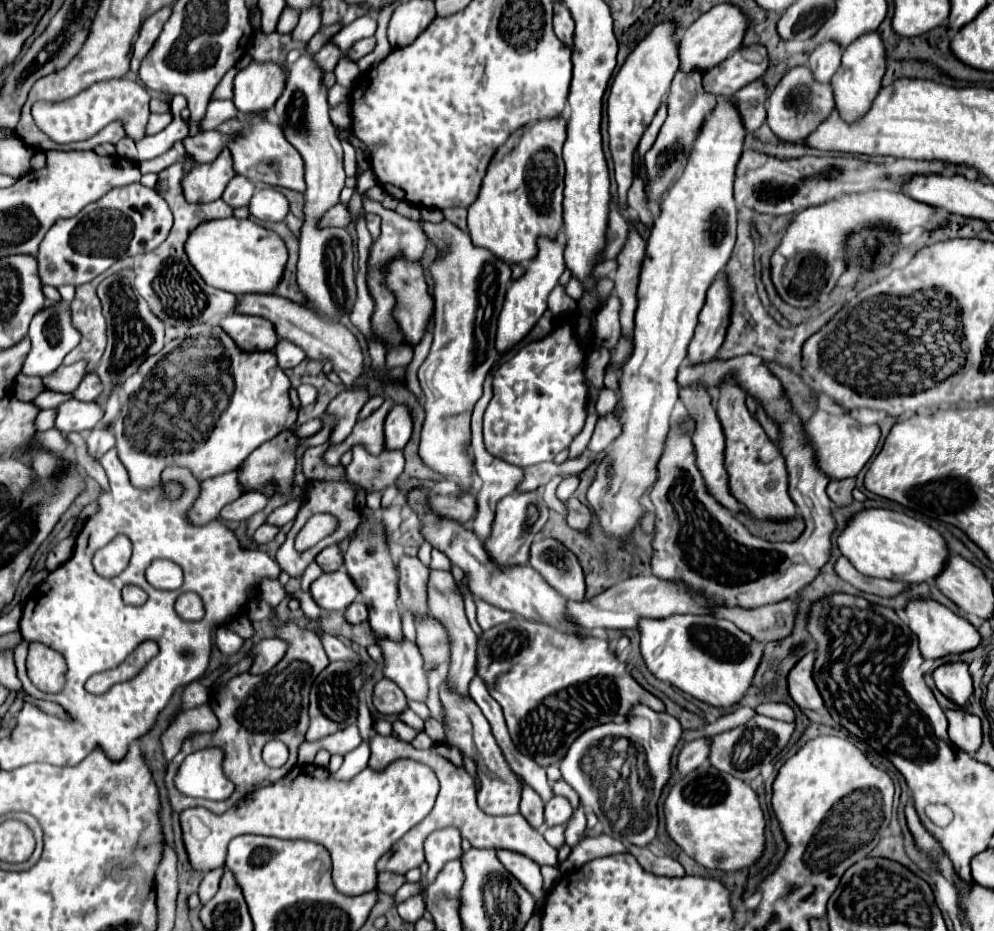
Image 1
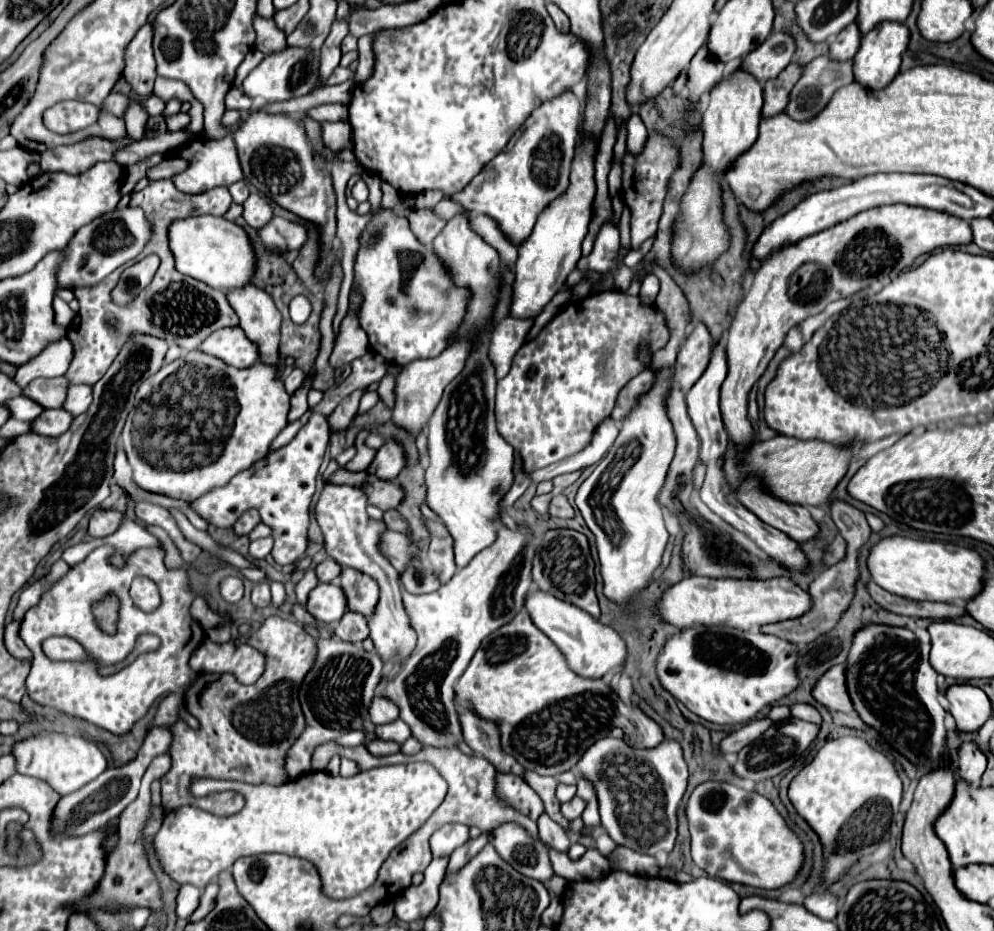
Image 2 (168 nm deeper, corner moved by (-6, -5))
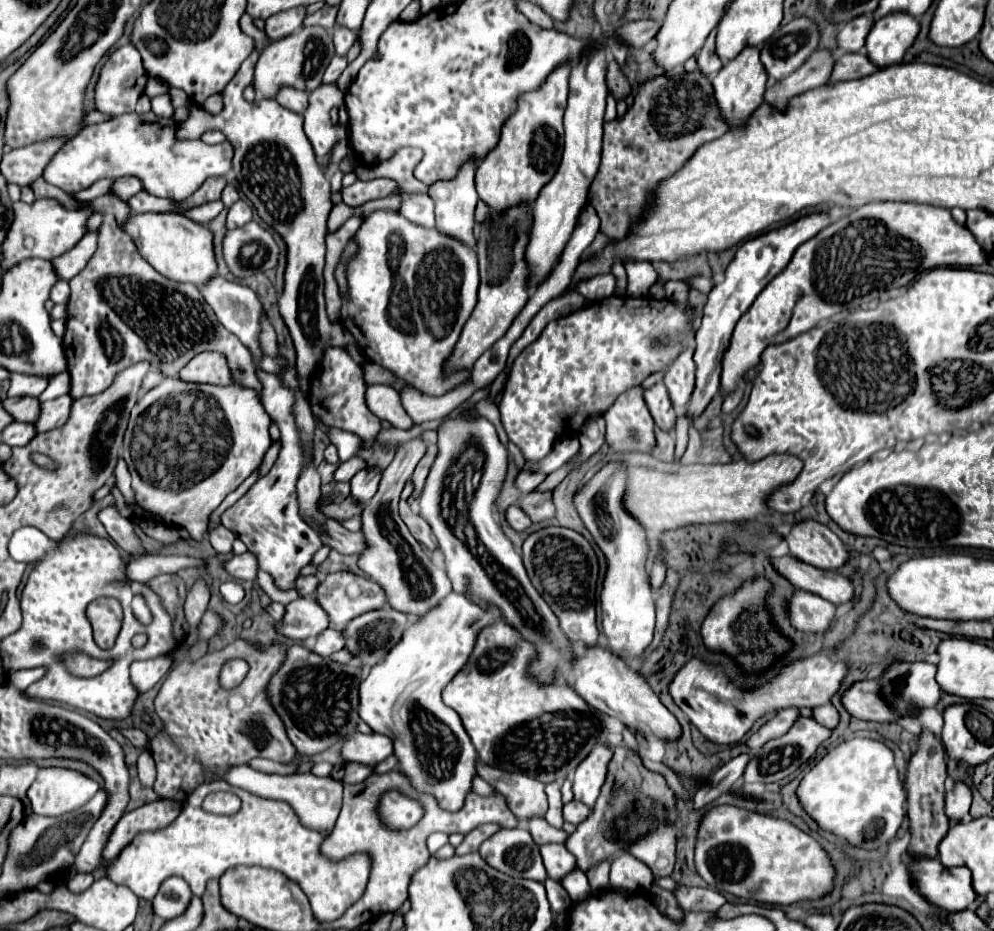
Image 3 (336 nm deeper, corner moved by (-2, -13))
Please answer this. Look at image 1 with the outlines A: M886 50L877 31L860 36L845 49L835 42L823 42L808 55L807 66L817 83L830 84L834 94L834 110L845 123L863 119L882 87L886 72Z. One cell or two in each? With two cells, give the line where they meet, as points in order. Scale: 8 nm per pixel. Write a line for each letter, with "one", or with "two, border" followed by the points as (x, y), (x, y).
A: two, border (843, 49), (840, 63), (830, 79), (830, 83)

